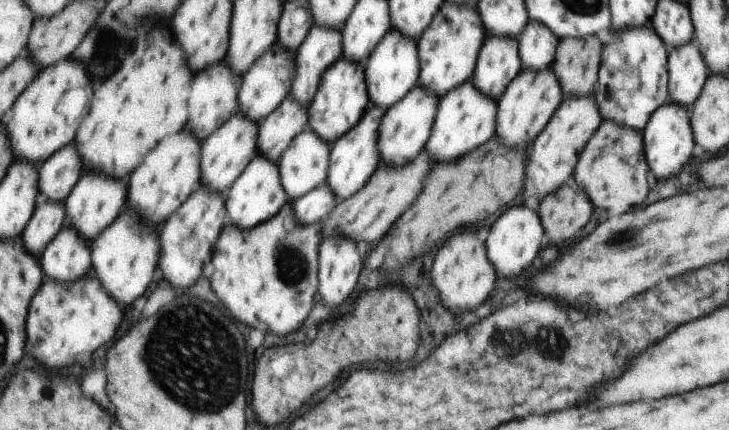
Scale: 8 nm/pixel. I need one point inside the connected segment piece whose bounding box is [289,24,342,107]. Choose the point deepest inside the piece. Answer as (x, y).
(323, 47)

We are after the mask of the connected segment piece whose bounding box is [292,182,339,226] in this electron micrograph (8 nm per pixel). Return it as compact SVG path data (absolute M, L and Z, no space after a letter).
M328 182L306 196L292 201L294 216L301 225L308 226L325 221L331 210L339 203L331 193Z

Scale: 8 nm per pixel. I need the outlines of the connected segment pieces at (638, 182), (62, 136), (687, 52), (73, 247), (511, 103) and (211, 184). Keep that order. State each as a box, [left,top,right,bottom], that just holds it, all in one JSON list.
[[571,121,649,212],[5,58,96,166],[667,42,709,109],[40,223,92,282],[494,66,562,148],[202,111,259,195]]

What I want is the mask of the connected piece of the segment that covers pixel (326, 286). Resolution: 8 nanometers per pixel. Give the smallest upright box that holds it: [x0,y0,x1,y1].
[318,237,361,308]

